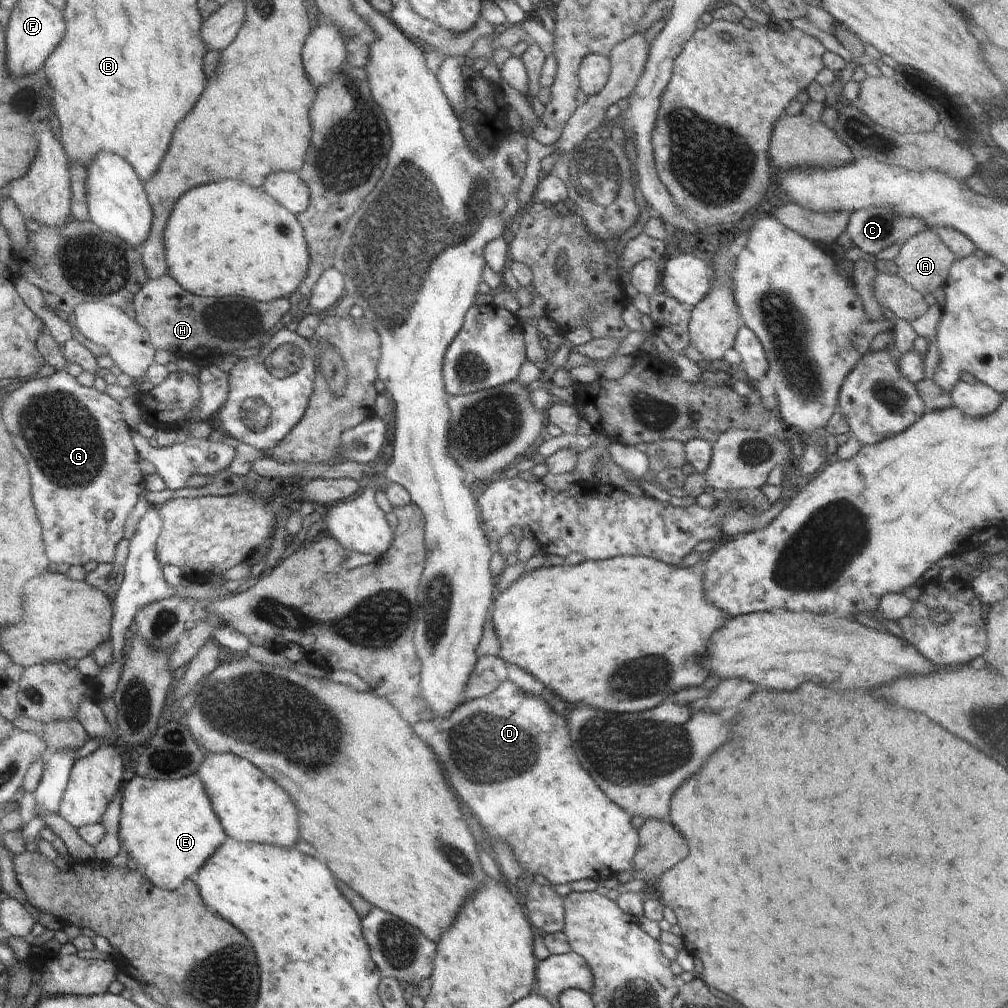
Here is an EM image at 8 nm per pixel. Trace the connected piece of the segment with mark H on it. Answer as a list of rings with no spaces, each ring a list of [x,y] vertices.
[[[170,275],[149,279],[134,298],[135,320],[148,330],[150,342],[157,351],[167,351],[179,357],[194,354],[196,350],[222,350],[232,352],[244,348],[260,348],[267,337],[281,324],[282,316],[294,308],[295,298],[278,298],[274,302],[261,303],[237,296],[201,297],[185,291]]]

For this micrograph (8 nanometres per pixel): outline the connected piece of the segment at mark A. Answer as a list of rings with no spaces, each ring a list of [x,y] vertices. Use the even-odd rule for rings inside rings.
[[[931,228],[910,236],[903,243],[898,256],[894,259],[897,266],[897,275],[910,284],[922,296],[932,294],[940,286],[944,286],[948,278],[950,266],[957,260],[957,256],[948,250],[948,246],[940,240],[940,236]]]

